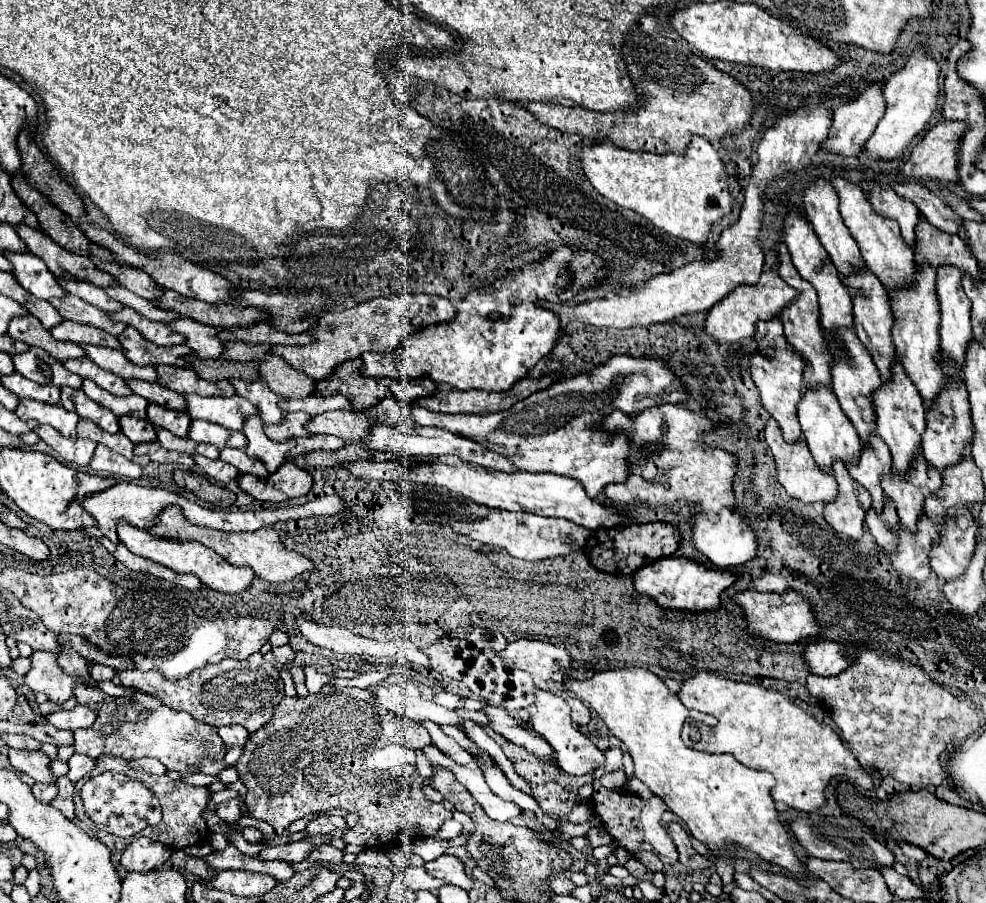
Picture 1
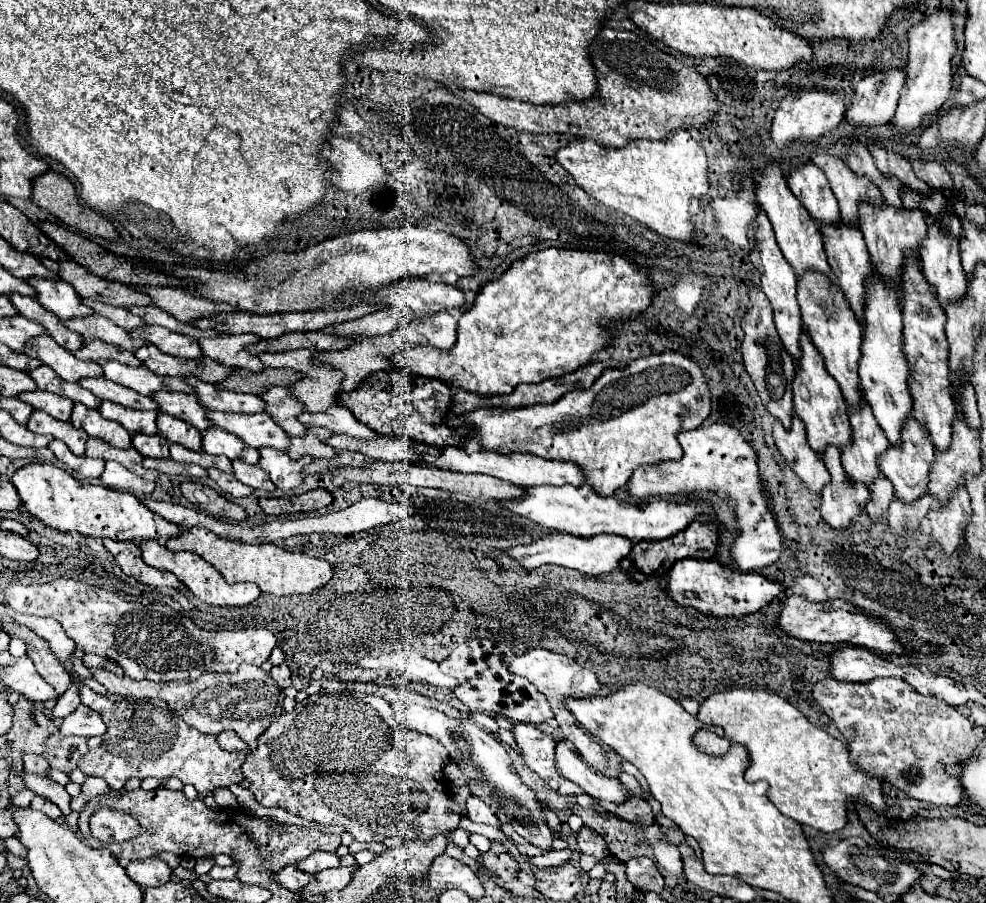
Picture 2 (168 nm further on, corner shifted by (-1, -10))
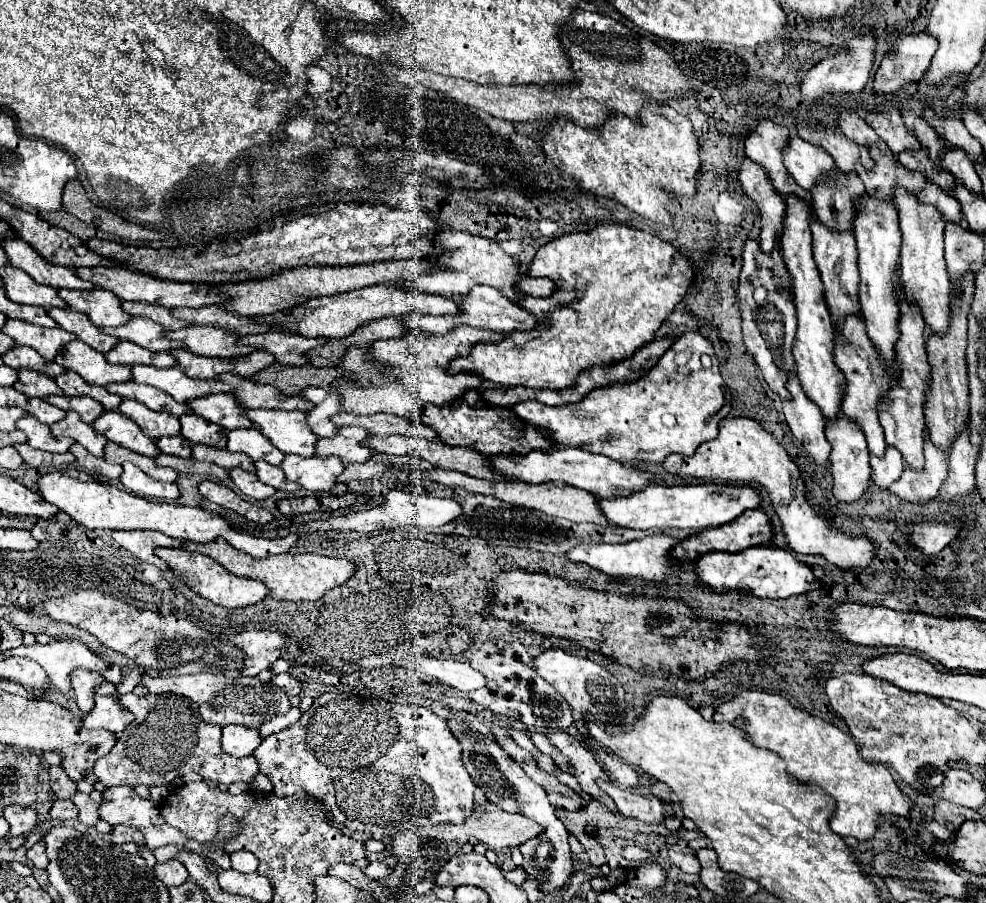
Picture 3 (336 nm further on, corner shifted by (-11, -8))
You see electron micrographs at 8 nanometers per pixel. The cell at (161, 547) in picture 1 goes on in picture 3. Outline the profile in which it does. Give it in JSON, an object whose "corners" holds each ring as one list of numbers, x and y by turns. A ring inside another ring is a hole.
{"corners":[[156,548,154,554,158,558,162,558,170,568,172,572,188,586,192,588,196,594,200,594,202,598,214,602,214,604,220,604,220,606,226,606,226,608,244,608,244,606,252,606,252,604,258,604,260,600,264,600,268,596,268,588,266,584,260,584,256,580,244,580,244,578,238,578,238,576,232,576,228,574,216,560,200,554,200,552,190,552,186,548]]}

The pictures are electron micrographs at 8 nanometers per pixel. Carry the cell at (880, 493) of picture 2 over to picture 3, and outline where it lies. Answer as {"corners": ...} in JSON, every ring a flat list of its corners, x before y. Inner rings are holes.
{"corners":[[890,446,886,448,886,456,884,458,870,458,870,466,874,470,872,474,872,482,886,490,890,488,892,482,896,482,902,476,904,470,904,458,900,458,898,450,892,450]]}

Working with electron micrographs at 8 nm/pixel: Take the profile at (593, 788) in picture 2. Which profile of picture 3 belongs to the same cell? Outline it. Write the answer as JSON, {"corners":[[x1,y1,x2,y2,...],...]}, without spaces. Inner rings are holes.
{"corners":[[598,780,598,786,602,786,602,790,614,800,618,812,622,812,624,816,634,816,644,822,662,822,666,814,672,816,672,810,668,806,664,806,662,800,658,800,652,794,642,796,638,792,618,788,606,780]]}

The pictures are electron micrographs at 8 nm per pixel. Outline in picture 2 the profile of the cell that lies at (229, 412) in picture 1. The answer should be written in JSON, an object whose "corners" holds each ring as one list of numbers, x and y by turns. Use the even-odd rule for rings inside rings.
{"corners":[[208,410,208,418,222,430,236,434,242,442,250,444,252,448,276,448,288,450,290,436,274,422,268,412,260,414,226,414]]}

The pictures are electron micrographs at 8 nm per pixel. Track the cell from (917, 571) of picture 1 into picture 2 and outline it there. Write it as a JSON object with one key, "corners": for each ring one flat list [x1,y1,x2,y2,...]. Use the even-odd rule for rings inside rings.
{"corners":[[926,490,926,496,922,500,914,500,914,504,902,504,902,500,890,500,888,508,888,524,892,526,892,532,896,536,908,536,910,532,916,532,920,528,920,520,926,518,930,508,938,508,938,500,930,496]]}

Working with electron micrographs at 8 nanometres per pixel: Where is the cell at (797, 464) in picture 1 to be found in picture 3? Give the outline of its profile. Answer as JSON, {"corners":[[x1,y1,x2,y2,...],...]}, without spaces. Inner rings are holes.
{"corners":[[790,376,786,388,792,394,792,400,784,402,784,416,794,438,808,450,808,454,820,468,828,468,830,444,824,436,826,422,824,418,820,418,820,410,816,410,816,406,812,406,812,402,804,398,804,390,800,390,800,382,796,382,796,376]]}

